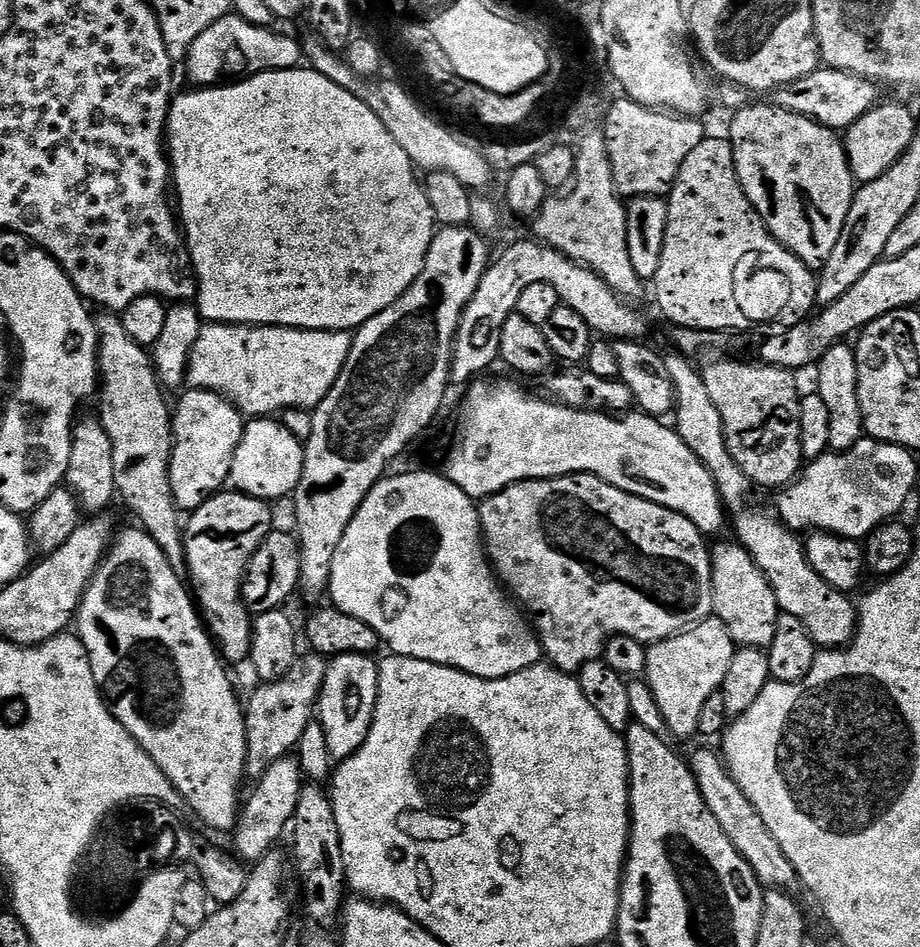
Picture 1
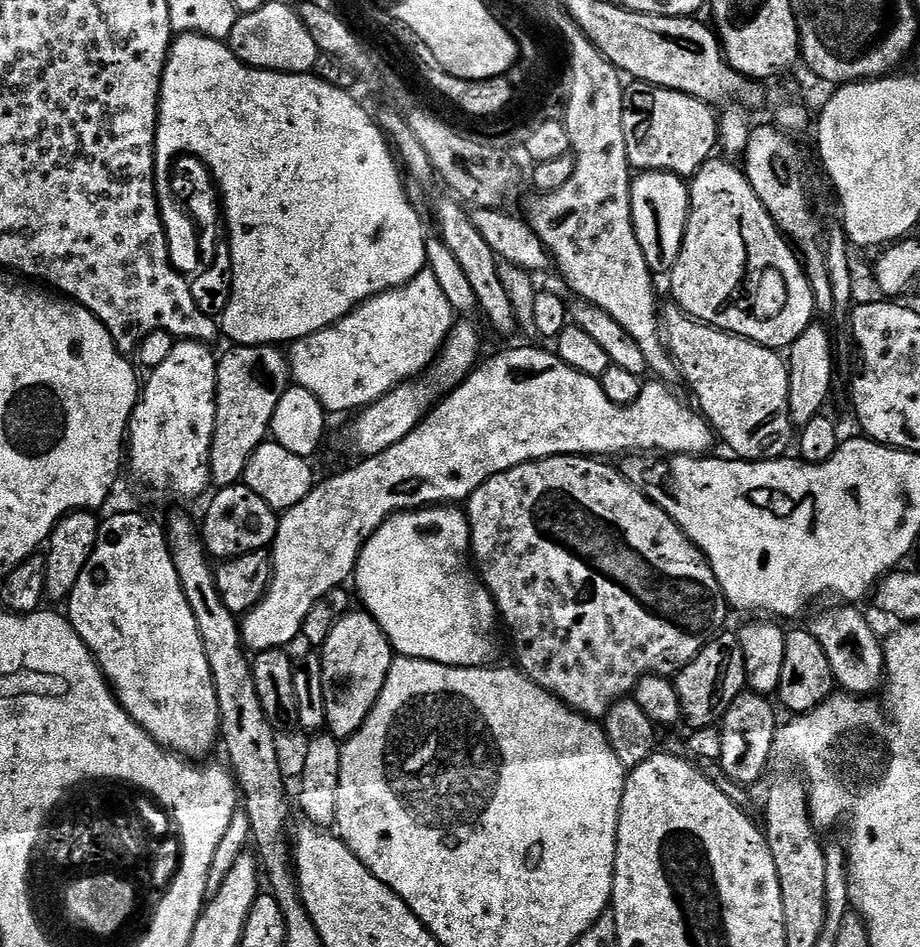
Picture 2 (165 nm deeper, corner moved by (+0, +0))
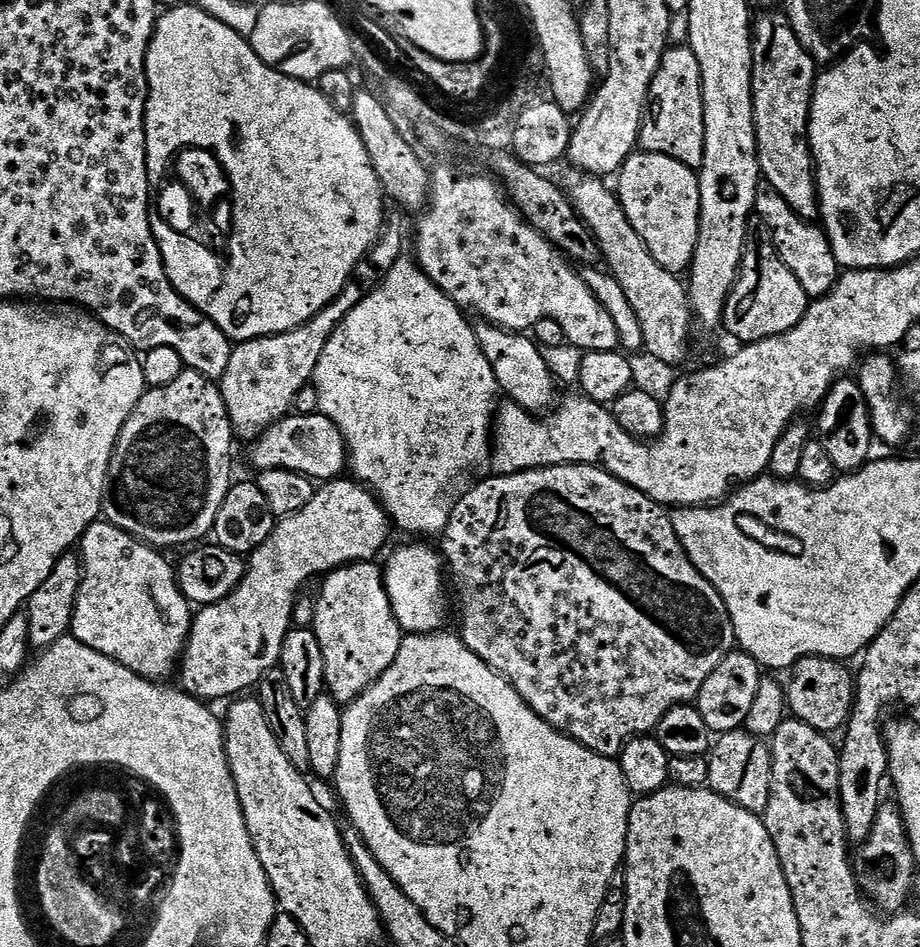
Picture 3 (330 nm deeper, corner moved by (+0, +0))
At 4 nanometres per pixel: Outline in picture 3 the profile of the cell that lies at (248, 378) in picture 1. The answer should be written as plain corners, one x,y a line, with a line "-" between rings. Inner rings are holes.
398,258
392,263
383,273
380,283
362,298
362,302
358,302
358,306
354,306
354,310
350,310
350,314
346,314
346,318
337,326
334,334
330,334
326,350
322,350
322,358
318,358
312,384
320,415
330,418
330,422
334,422
334,426
344,435
344,442
348,446
347,467
351,475
375,495
384,511
388,513
391,523
395,527
397,524
402,531
409,532
412,535
409,537
439,537
448,524
448,491
452,488
452,480
458,479
463,472
470,471
483,456
485,459
489,455
490,437
494,432
494,417
498,407
498,389
494,370
490,370
490,362
486,362
486,354
482,354
482,346
478,346
475,327
471,323
468,325
469,317
447,294
438,290
434,282
430,282
430,278
420,269
415,259
404,259

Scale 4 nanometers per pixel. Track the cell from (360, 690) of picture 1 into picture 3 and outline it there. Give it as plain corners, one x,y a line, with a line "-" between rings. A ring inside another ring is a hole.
376,562
346,564
323,577
311,629
322,646
324,687
337,704
353,704
398,658
402,629
384,589
384,573

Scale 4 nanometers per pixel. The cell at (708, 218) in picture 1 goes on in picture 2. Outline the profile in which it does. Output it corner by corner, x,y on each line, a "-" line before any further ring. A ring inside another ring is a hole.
723,159
707,160
690,180
690,207
682,250
670,273
675,307
711,328
733,332
767,348
787,350
813,323
816,303
812,287
808,285
801,257
776,227
758,194
754,194
754,186
750,186
737,165
732,165
735,163
731,159

